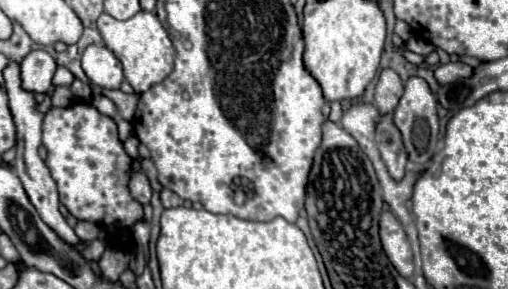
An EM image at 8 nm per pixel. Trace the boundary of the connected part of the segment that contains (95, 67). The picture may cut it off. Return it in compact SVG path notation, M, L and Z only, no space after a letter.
M90 45L82 55L82 69L90 83L102 89L120 89L124 75L122 63L104 45Z

